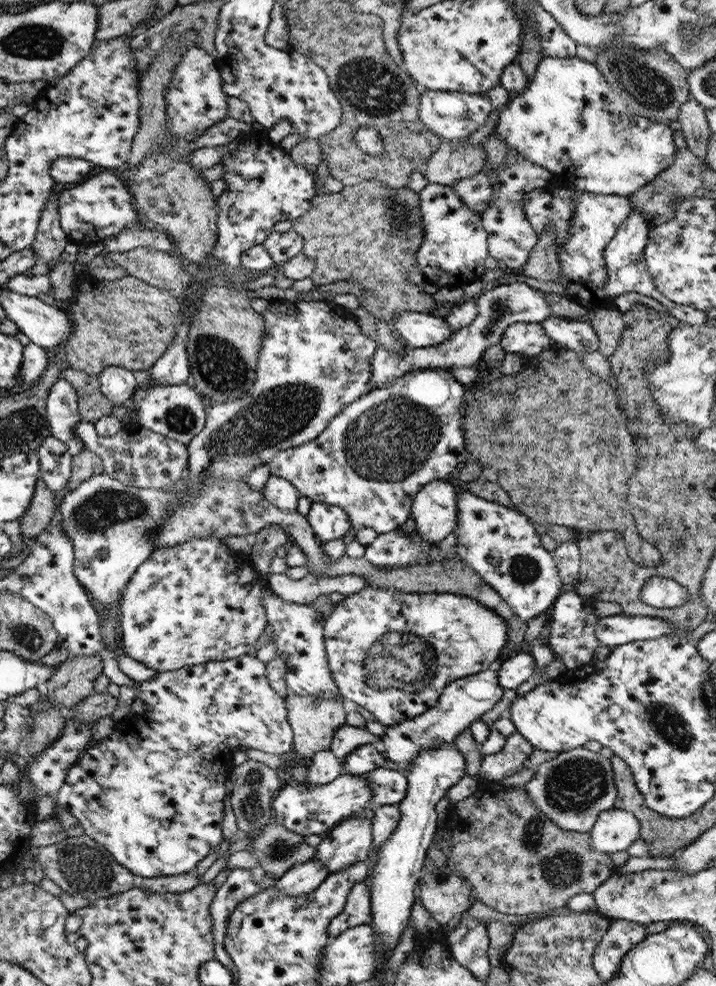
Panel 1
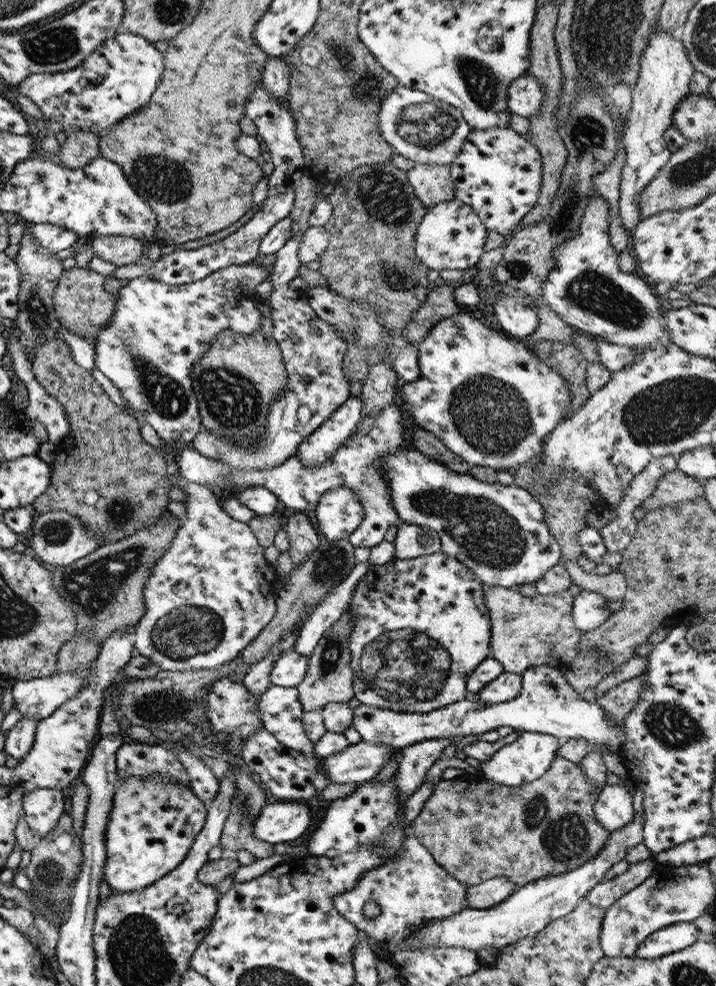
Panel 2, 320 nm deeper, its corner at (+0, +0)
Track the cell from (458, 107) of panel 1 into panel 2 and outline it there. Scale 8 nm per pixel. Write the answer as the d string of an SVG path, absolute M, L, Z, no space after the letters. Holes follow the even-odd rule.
M399 85L379 103L378 131L393 153L415 164L450 165L471 128L456 108Z

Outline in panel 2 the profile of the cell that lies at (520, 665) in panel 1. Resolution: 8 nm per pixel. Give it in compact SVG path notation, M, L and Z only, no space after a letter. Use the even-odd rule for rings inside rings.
M503 671L471 698L487 705L507 702L520 694L520 680L520 674Z

